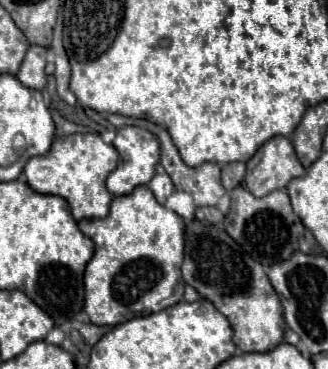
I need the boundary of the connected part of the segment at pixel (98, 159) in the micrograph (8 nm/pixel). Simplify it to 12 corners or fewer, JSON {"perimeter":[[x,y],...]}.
{"perimeter":[[97,133],[55,139],[31,157],[37,193],[67,199],[73,217],[105,217],[119,153]]}

